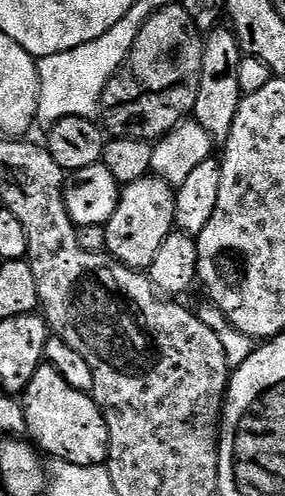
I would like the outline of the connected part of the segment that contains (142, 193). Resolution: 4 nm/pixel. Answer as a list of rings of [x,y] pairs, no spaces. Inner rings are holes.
[[[147,176],[122,186],[116,212],[112,212],[112,220],[105,224],[105,253],[134,270],[149,271],[152,260],[156,260],[156,252],[160,252],[160,244],[164,244],[175,229],[175,197],[175,187],[157,176]]]

